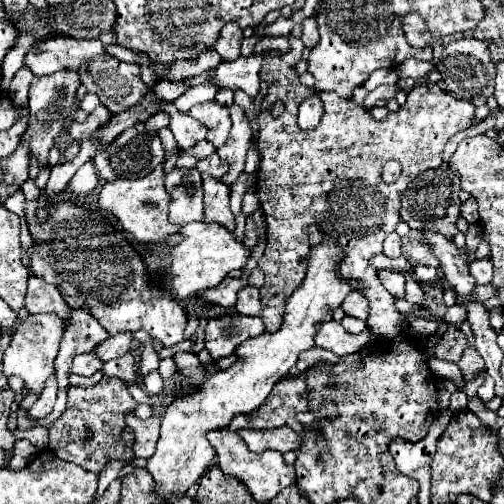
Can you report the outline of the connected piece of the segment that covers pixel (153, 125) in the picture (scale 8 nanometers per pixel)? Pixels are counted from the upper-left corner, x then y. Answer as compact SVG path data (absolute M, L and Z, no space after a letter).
M158 112L158 114L150 116L150 118L144 122L144 126L146 126L146 130L150 130L150 132L156 132L156 130L160 130L160 128L166 128L166 126L168 126L168 114L166 114L166 112Z

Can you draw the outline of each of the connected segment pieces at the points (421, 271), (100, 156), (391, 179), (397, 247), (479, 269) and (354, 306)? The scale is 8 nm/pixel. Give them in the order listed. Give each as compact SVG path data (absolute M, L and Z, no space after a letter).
M416 266L412 274L422 286L424 284L436 284L436 280L438 280L438 270L430 268L430 266Z
M128 128L116 136L106 150L96 152L92 162L100 178L110 182L118 178L144 178L162 162L162 156L164 148L156 134Z
M389 160L382 168L382 178L387 184L394 184L402 174L402 164L398 160Z
M392 232L386 240L384 240L384 254L388 258L398 258L402 254L402 238L398 232Z
M482 258L470 264L470 274L474 276L476 284L490 284L492 280L492 262L490 258Z
M350 292L348 298L342 302L342 310L350 316L356 316L360 320L368 320L368 300L360 292Z

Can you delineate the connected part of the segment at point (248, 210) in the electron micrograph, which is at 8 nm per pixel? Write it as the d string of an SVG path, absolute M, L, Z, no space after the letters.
M248 190L246 194L244 194L244 202L242 202L242 212L246 214L246 216L250 216L254 210L258 210L258 198L254 196L254 190Z

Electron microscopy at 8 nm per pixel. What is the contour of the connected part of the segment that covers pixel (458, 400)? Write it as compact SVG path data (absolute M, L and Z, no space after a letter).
M462 390L454 392L454 394L450 396L450 410L452 410L452 412L466 410L466 402L468 402L468 396L466 396Z

